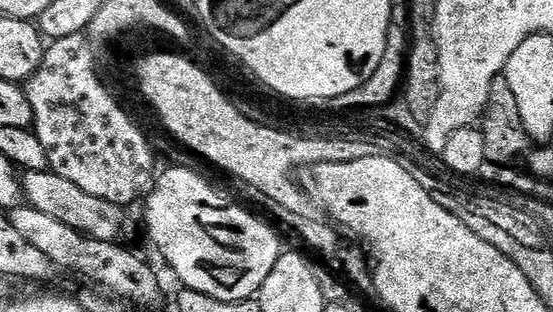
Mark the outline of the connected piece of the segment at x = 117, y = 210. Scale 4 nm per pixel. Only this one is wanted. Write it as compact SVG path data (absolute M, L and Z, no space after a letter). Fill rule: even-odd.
M49 170L44 172L23 171L22 194L25 203L30 204L43 214L49 214L60 222L72 226L72 230L83 232L86 236L96 238L100 242L112 242L113 244L125 241L125 236L130 232L130 220L126 217L127 209L121 204L113 204L104 198L95 198L85 190L80 190L68 178L60 178L60 174Z

